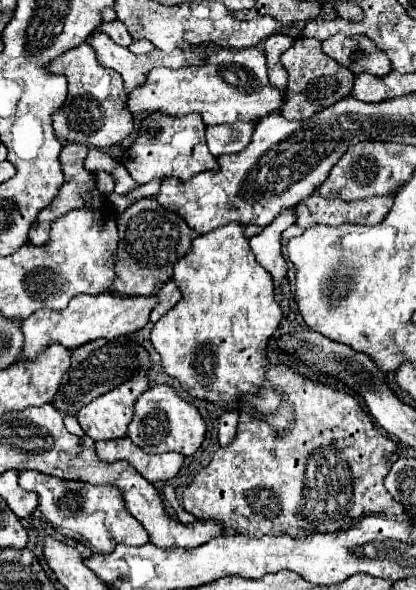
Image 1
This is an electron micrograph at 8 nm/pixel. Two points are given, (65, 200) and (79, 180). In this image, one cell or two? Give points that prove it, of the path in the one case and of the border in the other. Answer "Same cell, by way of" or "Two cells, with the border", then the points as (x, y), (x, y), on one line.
Same cell, by way of (75, 191)

